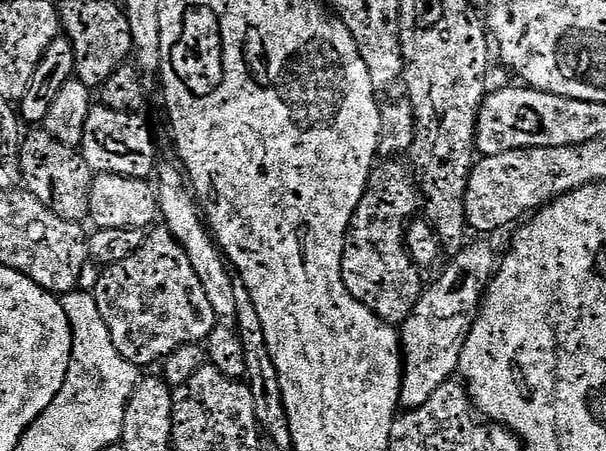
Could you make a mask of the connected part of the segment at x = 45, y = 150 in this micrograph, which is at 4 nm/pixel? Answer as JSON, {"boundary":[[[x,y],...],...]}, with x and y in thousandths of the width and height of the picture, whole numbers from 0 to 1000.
{"boundary":[[[53,286],[41,297],[36,319],[38,412],[43,417],[45,430],[56,435],[64,450],[76,455],[96,481],[132,490],[144,479],[153,395],[155,381],[145,373],[144,357],[127,328],[102,322],[102,313],[87,308],[84,297],[73,286]]]}

